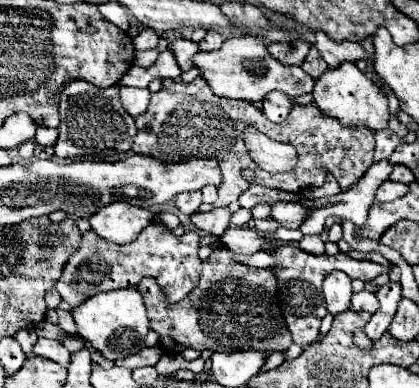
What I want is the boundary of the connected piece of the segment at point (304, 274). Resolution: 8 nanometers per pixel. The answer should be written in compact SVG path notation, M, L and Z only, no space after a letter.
M294 245L278 247L276 257L278 257L276 259L278 265L274 267L274 273L276 273L278 283L280 283L278 285L278 297L280 297L280 305L282 305L282 315L286 319L286 325L292 333L294 343L298 343L300 347L308 347L320 335L320 321L326 315L326 305L324 305L324 295L322 295L322 281L330 271L340 269L348 277L364 279L364 281L372 281L380 273L386 271L382 265L368 263L368 261L356 261L356 259L348 257L346 253L312 255L312 253L306 253L300 247L294 247Z

